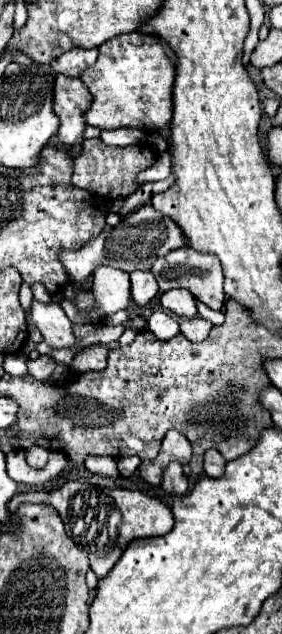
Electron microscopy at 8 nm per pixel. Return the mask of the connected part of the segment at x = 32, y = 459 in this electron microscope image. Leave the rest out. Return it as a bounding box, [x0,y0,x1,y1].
[25,446,49,468]

